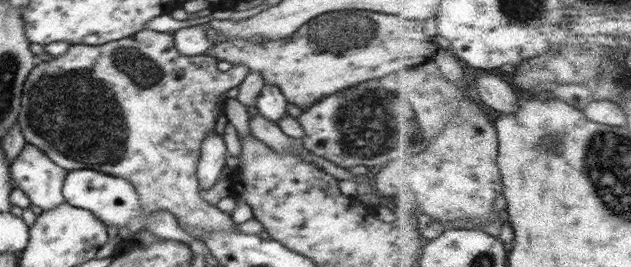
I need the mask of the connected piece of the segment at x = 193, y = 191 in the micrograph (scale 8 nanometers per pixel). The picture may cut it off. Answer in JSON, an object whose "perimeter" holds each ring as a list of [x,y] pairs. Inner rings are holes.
{"perimeter":[[[143,29],[130,35],[129,37],[104,43],[103,45],[85,45],[75,44],[59,57],[54,57],[49,61],[41,61],[31,70],[24,83],[24,89],[21,94],[20,114],[18,115],[18,122],[21,131],[23,132],[26,143],[36,145],[43,153],[46,153],[53,163],[59,167],[69,171],[76,169],[93,169],[93,171],[105,172],[106,174],[115,175],[117,177],[124,177],[133,184],[139,202],[143,206],[143,210],[148,213],[157,210],[169,211],[176,217],[178,226],[181,228],[187,227],[187,230],[204,229],[205,232],[229,232],[235,230],[238,225],[233,223],[230,215],[220,211],[216,206],[209,205],[200,193],[200,186],[198,177],[196,176],[197,162],[199,161],[200,149],[202,141],[207,137],[207,134],[215,132],[215,125],[217,125],[217,118],[219,117],[218,101],[221,93],[237,87],[248,74],[249,69],[247,66],[241,64],[232,64],[232,67],[227,71],[217,69],[217,58],[209,57],[209,54],[201,54],[196,56],[188,56],[178,52],[173,46],[173,37],[168,32],[153,31],[152,29]]]}

